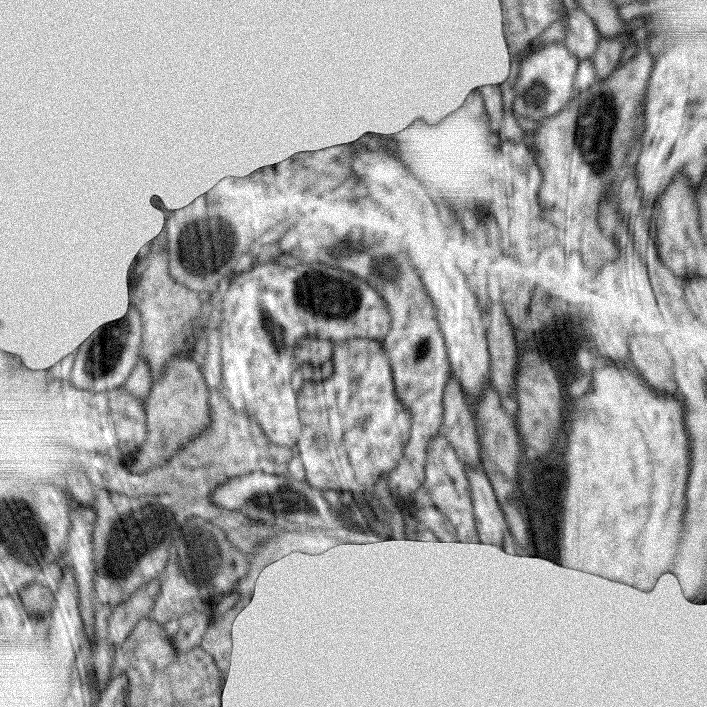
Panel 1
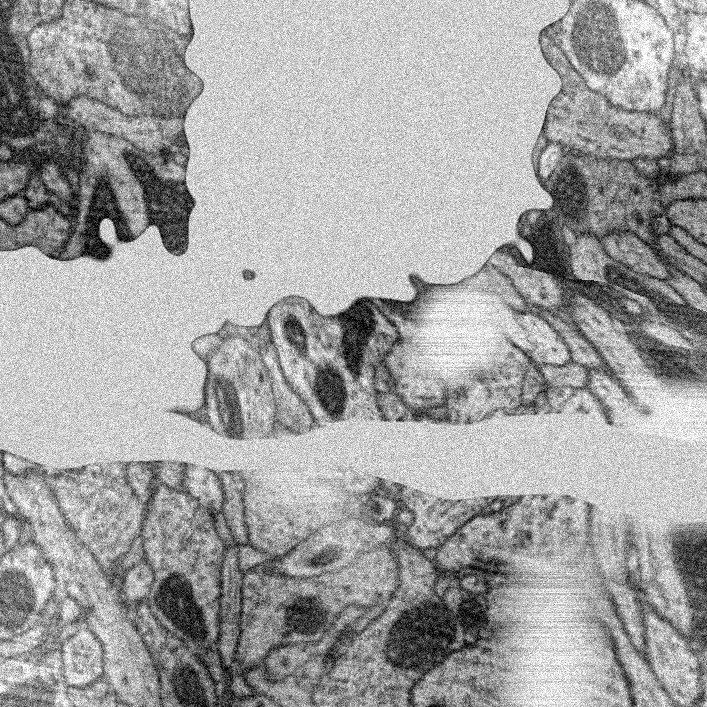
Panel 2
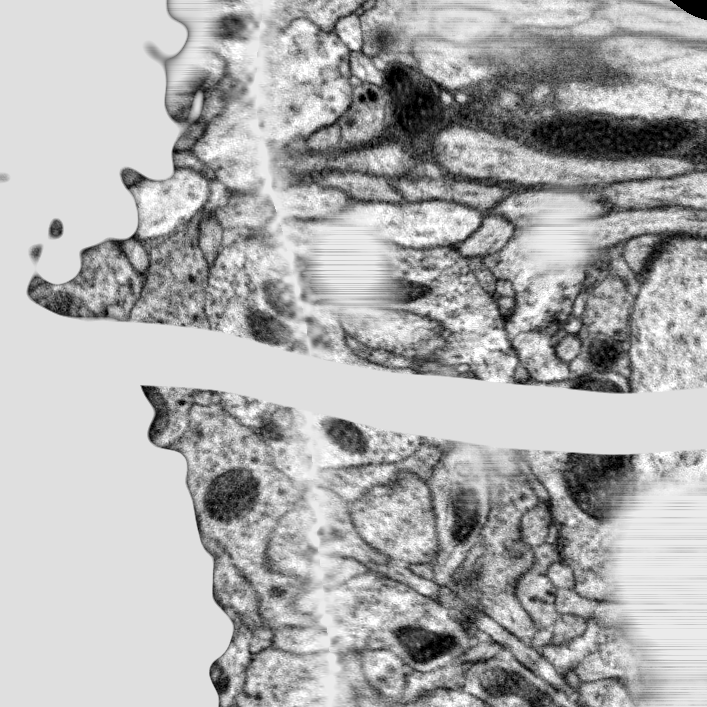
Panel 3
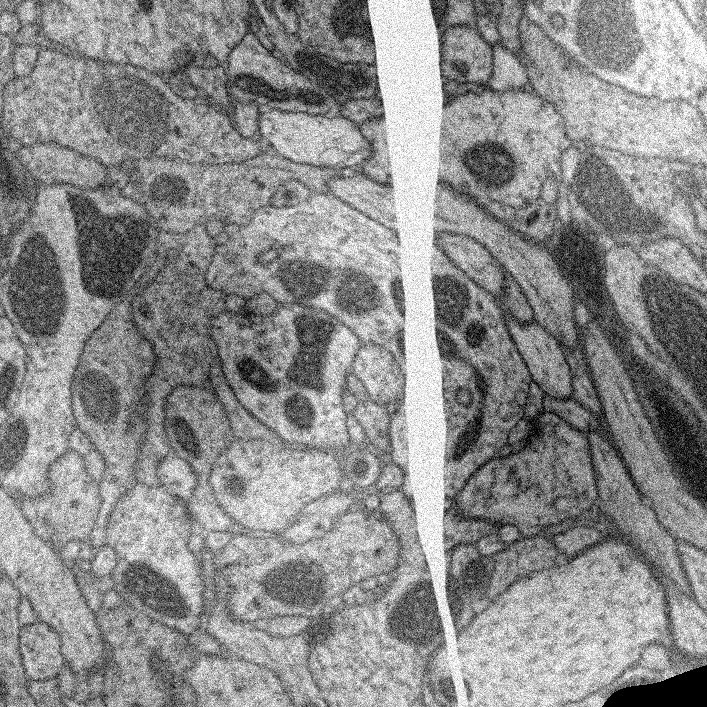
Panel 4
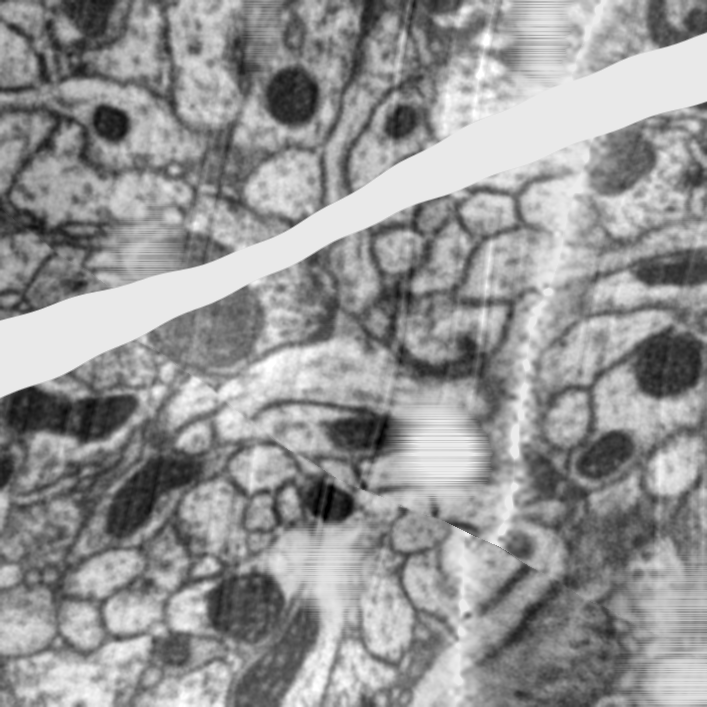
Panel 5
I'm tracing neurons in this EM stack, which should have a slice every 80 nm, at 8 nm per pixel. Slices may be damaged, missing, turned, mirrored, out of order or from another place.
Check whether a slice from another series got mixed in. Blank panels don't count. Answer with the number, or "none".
5

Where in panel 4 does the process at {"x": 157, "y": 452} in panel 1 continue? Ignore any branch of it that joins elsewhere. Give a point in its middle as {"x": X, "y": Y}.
{"x": 265, "y": 487}

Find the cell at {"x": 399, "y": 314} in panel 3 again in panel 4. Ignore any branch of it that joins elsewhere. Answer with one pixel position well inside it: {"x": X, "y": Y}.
{"x": 380, "y": 374}

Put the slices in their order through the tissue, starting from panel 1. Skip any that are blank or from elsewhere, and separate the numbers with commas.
1, 3, 2, 4

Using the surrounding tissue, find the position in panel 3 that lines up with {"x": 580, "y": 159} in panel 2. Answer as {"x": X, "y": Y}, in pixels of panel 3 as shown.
{"x": 371, "y": 8}

